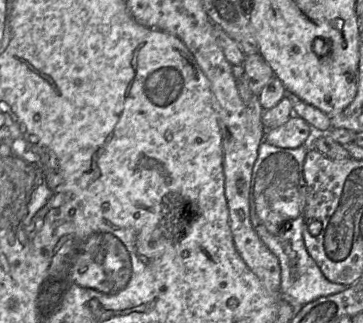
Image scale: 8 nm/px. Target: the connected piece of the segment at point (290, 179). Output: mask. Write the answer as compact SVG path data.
M261 142L258 156L253 166L250 185L250 220L262 242L278 258L281 267L280 291L296 306L303 306L318 298L333 295L345 290L346 286L329 281L308 253L303 239L303 223L307 201L307 184L304 178L303 165L310 145L298 148L282 148Z

